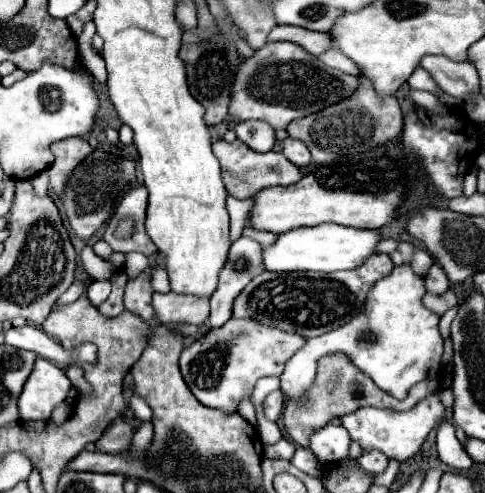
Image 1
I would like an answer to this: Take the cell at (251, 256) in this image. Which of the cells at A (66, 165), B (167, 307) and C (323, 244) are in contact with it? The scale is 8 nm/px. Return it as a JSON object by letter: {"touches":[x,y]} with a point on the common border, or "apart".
{"A":"apart","B":{"touches":[209,308]},"C":{"touches":[262,260]}}

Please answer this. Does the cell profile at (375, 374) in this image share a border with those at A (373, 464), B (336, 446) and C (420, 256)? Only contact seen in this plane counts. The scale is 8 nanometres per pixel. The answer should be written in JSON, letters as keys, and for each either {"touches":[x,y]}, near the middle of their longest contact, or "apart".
{"A":"apart","B":"apart","C":{"touches":[415,271]}}

